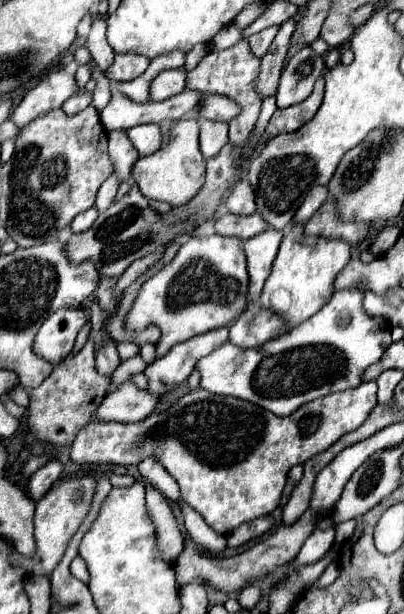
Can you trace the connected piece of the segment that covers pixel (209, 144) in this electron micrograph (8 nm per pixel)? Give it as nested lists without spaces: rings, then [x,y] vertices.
[[[200,120],[200,150],[206,158],[218,154],[218,150],[228,142],[226,132],[228,128],[224,122]]]

